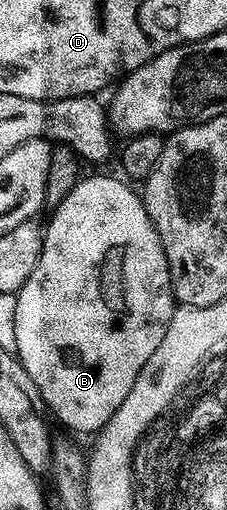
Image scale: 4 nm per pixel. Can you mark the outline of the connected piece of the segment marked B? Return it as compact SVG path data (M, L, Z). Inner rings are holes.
M102 174L96 175L95 178L83 177L74 185L72 192L64 196L62 203L49 215L50 223L45 223L40 260L36 260L36 268L32 268L32 276L24 280L16 300L16 353L28 376L32 376L32 384L36 384L47 411L53 417L55 414L70 430L79 430L82 434L91 433L90 435L104 429L108 420L112 420L116 408L124 404L128 392L132 392L132 384L136 384L136 376L140 376L140 368L148 364L152 352L156 352L160 340L164 340L164 332L168 332L168 324L172 324L172 316L176 309L168 260L164 256L164 244L160 244L160 236L144 208L139 191L129 190L125 186L127 183L121 177L118 178L105 178Z

